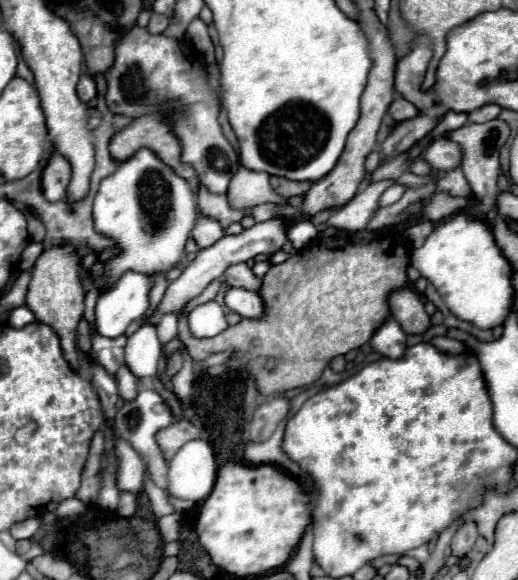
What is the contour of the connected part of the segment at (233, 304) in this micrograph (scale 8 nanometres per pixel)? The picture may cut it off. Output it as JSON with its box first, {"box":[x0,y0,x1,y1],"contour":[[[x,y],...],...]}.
{"box":[224,287,264,317],"contour":[[[230,287],[226,291],[224,303],[230,311],[236,311],[240,317],[260,317],[262,307],[264,307],[256,291],[236,289],[236,287]]]}

